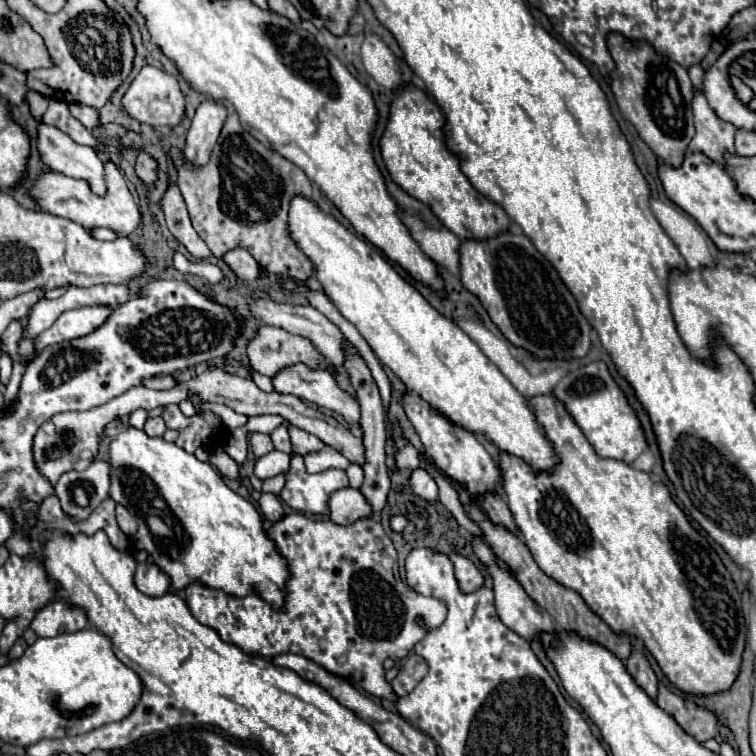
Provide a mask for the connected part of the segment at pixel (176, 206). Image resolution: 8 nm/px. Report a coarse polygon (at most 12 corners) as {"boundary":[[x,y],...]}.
{"boundary":[[169,183],[161,207],[167,229],[195,257],[211,251],[191,225],[185,199]]}

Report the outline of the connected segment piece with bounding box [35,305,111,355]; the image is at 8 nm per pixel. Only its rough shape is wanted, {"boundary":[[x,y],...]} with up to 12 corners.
{"boundary":[[103,305],[61,313],[35,337],[35,355],[53,343],[93,333],[111,309]]}

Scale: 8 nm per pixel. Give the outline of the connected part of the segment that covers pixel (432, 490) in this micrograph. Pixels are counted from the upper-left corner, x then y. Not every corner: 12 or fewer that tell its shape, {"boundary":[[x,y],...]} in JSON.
{"boundary":[[423,469],[413,471],[409,483],[415,495],[437,499],[437,485]]}

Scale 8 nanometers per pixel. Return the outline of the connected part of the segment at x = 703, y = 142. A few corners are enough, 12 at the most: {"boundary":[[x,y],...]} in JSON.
{"boundary":[[695,91],[693,113],[697,135],[689,151],[701,151],[713,163],[727,165],[735,155],[735,127],[721,121]]}

